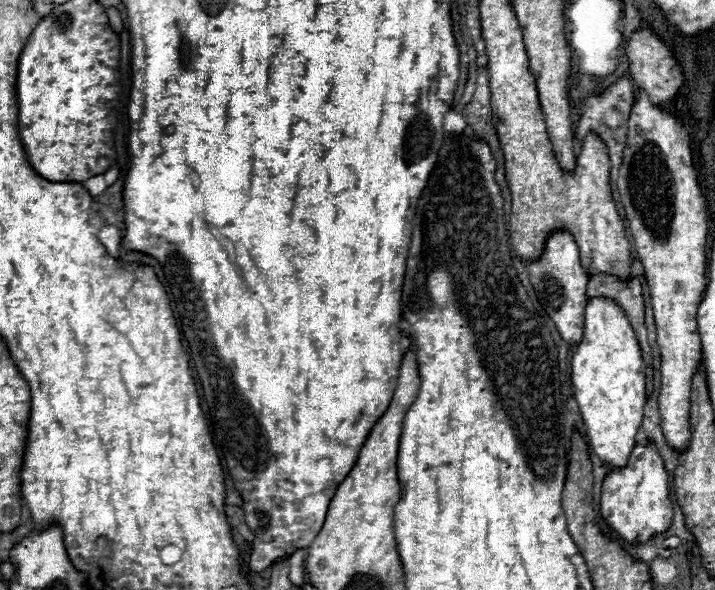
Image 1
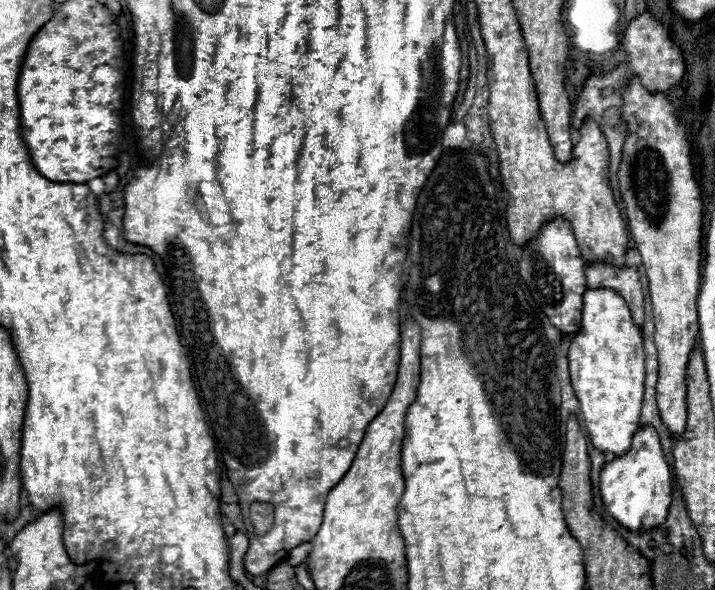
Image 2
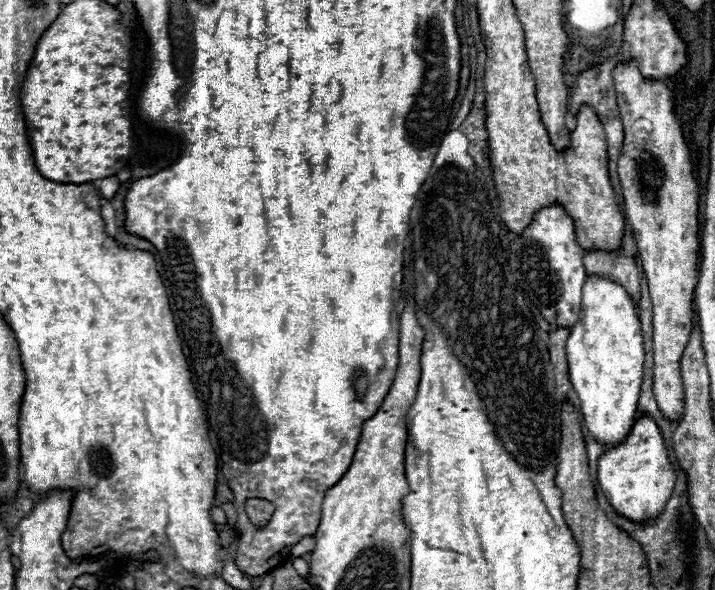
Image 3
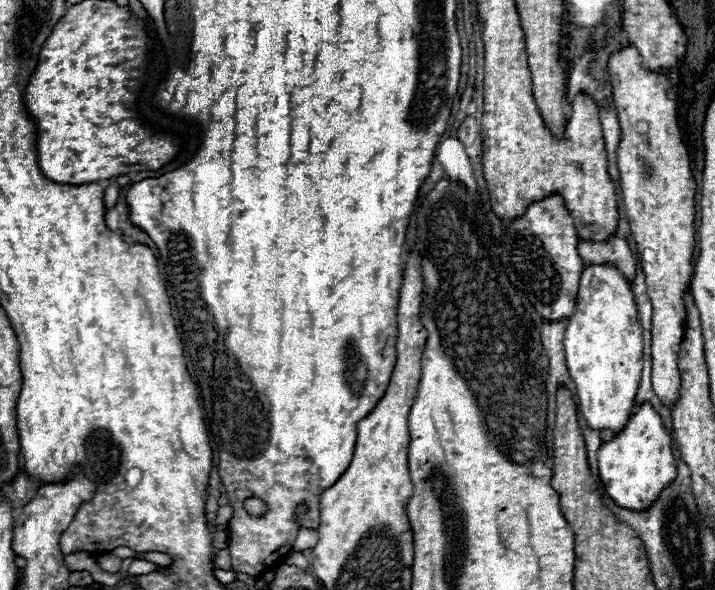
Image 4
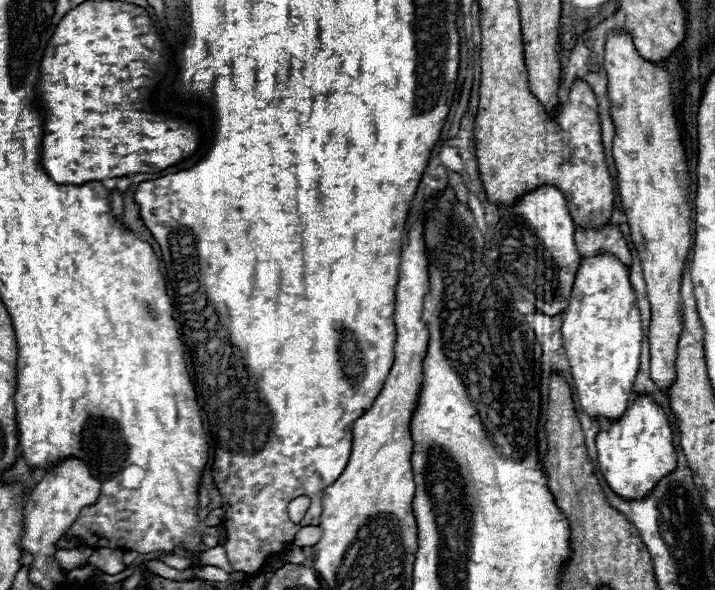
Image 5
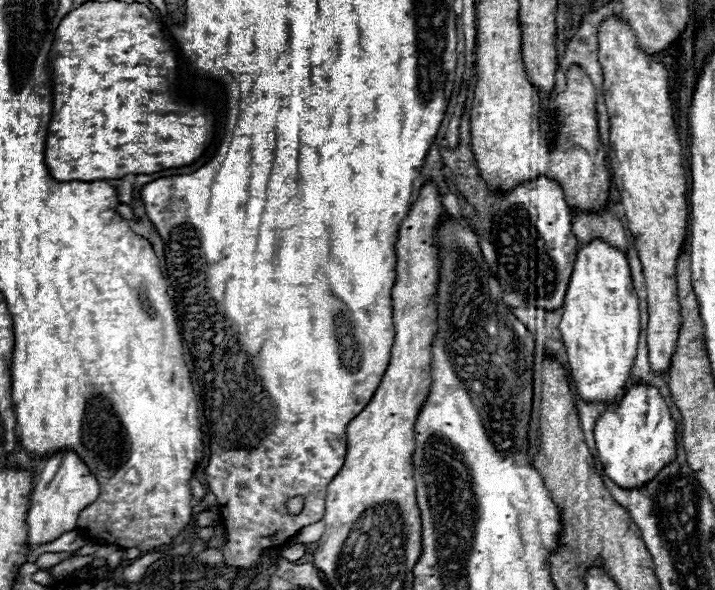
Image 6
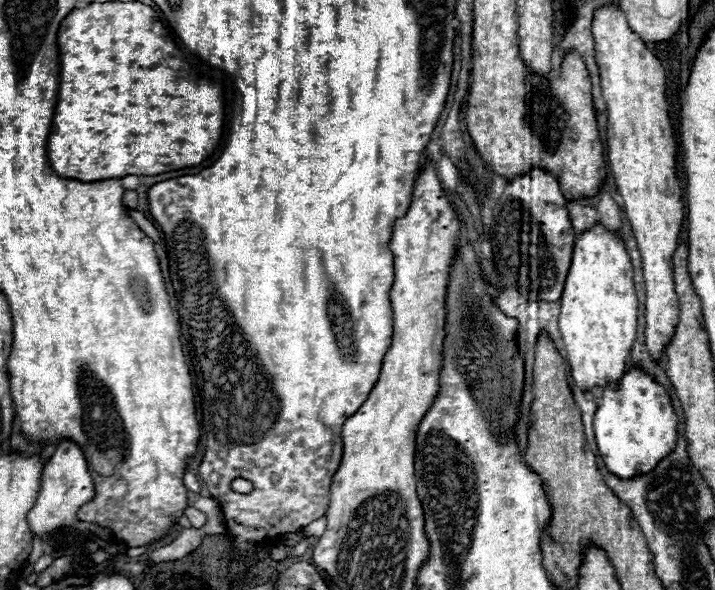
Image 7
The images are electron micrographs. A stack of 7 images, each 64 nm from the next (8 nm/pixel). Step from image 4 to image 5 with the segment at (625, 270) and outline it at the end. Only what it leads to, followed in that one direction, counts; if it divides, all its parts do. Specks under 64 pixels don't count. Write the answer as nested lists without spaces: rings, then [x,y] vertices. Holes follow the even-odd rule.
[[[610,224],[610,226],[602,228],[600,232],[596,232],[592,228],[588,228],[588,230],[576,228],[574,238],[576,238],[580,256],[598,256],[598,254],[608,252],[608,254],[616,256],[630,270],[632,254],[630,254],[630,248],[628,248],[618,226]]]

